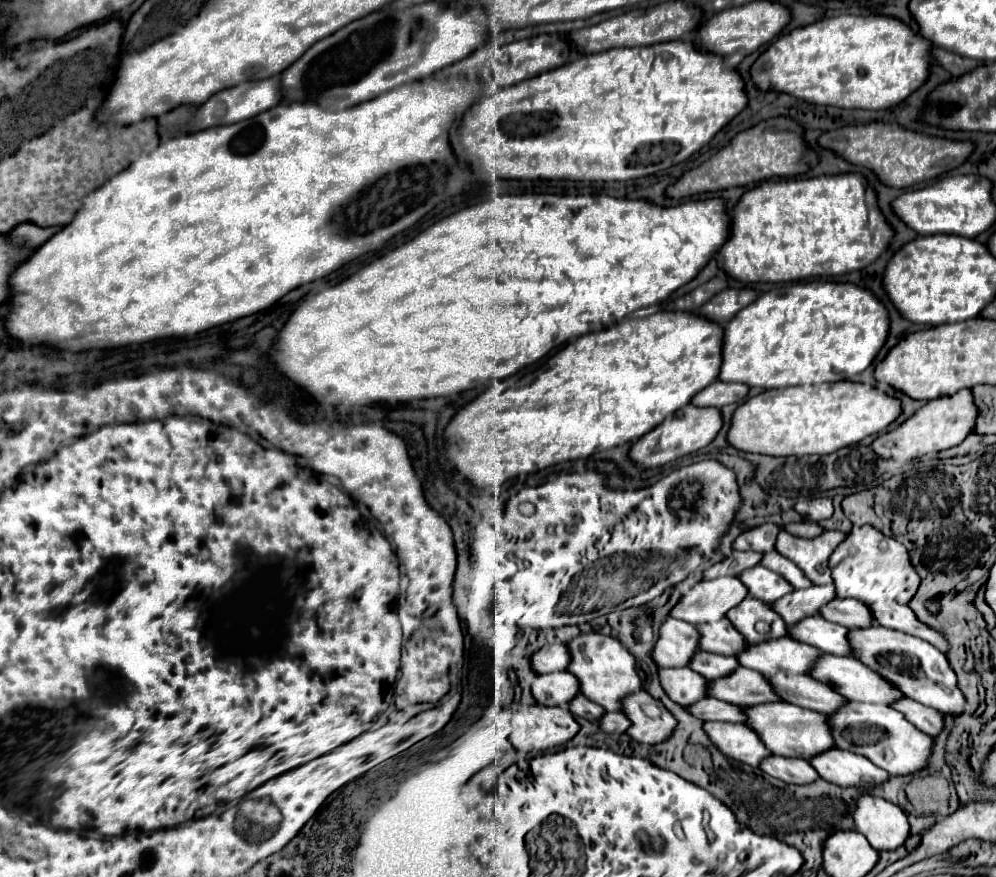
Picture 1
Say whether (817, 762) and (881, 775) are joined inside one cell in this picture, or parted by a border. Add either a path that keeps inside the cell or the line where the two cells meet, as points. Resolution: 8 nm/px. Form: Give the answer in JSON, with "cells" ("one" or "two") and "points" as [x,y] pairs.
{"cells":"one","points":[[862,764]]}

